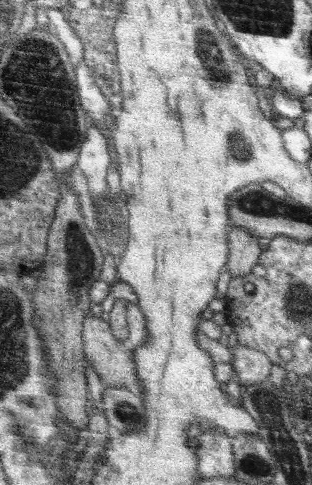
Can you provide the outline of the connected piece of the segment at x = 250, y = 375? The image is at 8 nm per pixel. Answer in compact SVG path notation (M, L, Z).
M238 344L231 353L234 376L242 387L263 382L269 377L273 363L260 350Z

